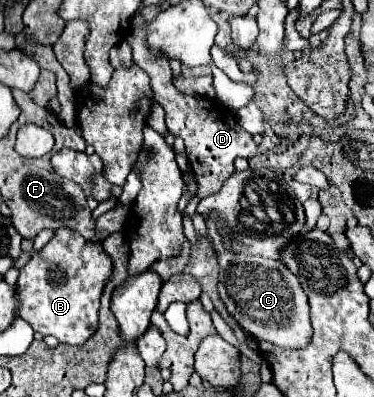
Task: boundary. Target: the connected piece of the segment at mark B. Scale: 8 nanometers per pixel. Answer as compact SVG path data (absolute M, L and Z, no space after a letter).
M58 229L54 237L40 251L36 251L30 257L30 261L20 269L20 275L16 281L16 297L20 307L16 309L16 317L30 323L34 331L56 337L60 343L82 345L98 329L100 297L110 277L112 277L112 259L104 253L102 243L86 241L82 235L78 235L72 229Z

